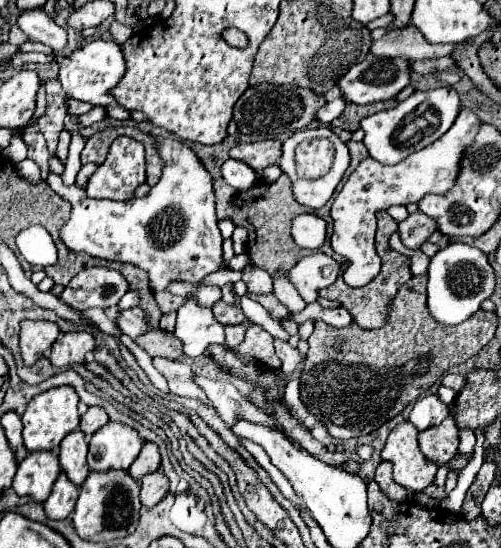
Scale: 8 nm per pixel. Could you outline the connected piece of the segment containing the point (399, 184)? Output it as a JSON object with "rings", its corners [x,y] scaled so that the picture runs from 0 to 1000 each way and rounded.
{"rings":[[[922,199],[894,235],[890,246],[870,254],[862,265],[822,279],[798,301],[762,301],[750,290],[727,290],[711,312],[695,323],[683,349],[663,370],[663,400],[667,400],[667,429],[663,454],[687,469],[683,505],[699,524],[727,524],[758,498],[758,469],[747,454],[747,425],[750,425],[750,389],[770,385],[782,374],[814,374],[834,370],[850,352],[882,356],[910,338],[918,319],[918,297],[926,290],[930,272],[946,261],[962,217],[942,199]]]}

